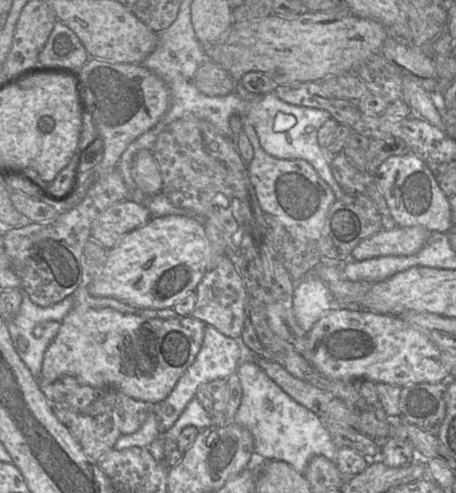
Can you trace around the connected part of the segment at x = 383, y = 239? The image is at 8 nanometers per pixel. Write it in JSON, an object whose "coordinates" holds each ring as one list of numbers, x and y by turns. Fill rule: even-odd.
{"coordinates":[[421,226,381,230,360,241,352,250,350,259,363,261,382,256,411,256,423,247,429,233]]}

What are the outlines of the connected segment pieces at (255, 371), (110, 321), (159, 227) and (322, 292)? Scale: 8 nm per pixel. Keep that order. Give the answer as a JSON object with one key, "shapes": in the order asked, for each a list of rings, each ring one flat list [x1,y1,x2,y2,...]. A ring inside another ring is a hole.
{"shapes":[[[242,360,237,368,237,375,242,387,242,395,235,422,252,434,254,457,256,456,262,462,266,460,284,461,303,475,308,463,315,456,322,455,336,463,338,448,333,443,329,431,314,412,293,400,255,361]],[[73,308,60,322,60,328,47,347,42,363,42,376,55,381,69,375,92,387,113,386,140,401,157,404,173,390,180,377,198,354,206,324,191,316,161,319,122,313,113,308]],[[180,215,152,217,109,250,101,273,87,285,95,297,111,297,139,308,172,308,194,290,206,271,210,249,204,226]],[[314,272,296,283,293,292,293,312,300,327,307,333,314,324,334,307,333,296]]]}

